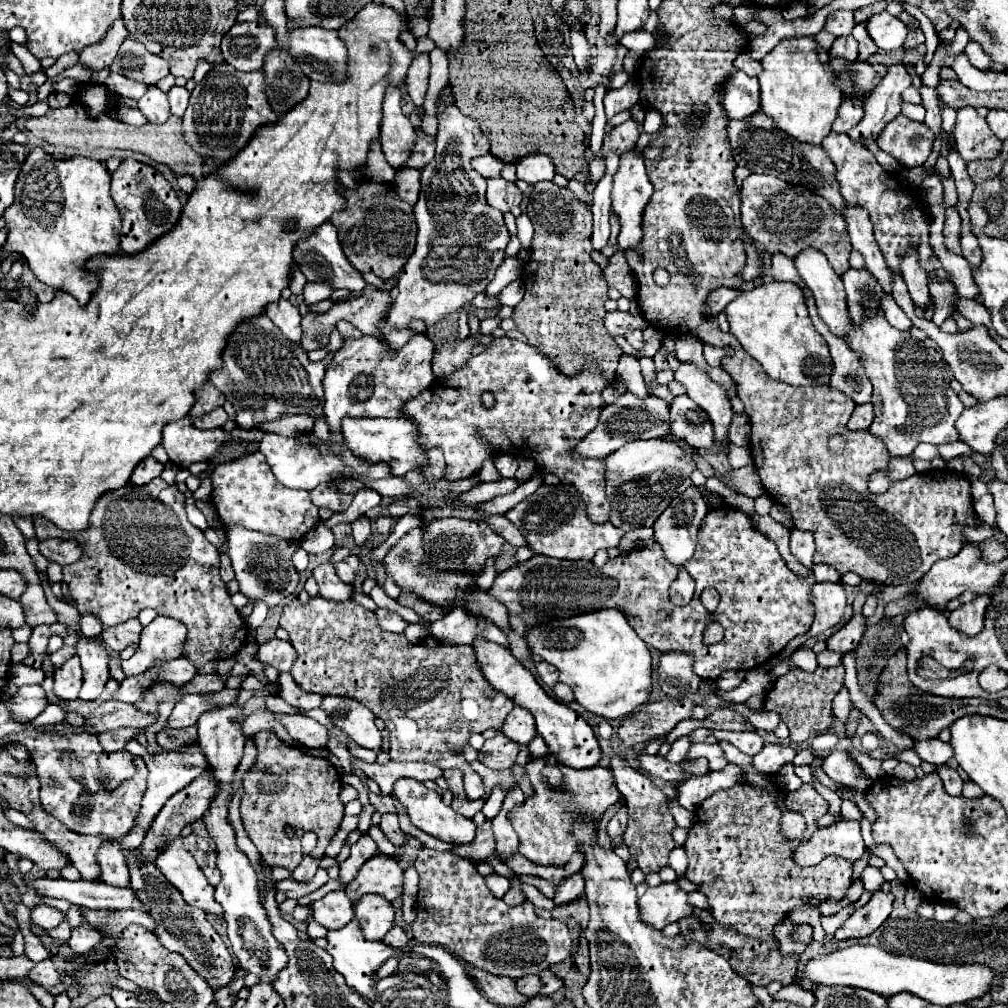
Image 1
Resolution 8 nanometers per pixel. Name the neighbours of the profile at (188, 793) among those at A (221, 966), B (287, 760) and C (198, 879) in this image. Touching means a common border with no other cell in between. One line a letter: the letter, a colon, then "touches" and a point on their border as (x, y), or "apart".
A: touches (143, 859)
B: apart
C: touches (163, 847)

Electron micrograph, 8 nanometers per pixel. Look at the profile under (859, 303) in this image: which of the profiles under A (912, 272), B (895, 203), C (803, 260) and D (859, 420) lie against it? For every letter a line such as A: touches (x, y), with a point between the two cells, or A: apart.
A: apart
B: apart
C: touches (845, 299)
D: apart

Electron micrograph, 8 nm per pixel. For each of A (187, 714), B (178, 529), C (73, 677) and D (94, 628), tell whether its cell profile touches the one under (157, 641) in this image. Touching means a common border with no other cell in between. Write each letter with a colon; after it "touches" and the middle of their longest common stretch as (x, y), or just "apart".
A: apart
B: touches (182, 623)
C: apart
D: apart

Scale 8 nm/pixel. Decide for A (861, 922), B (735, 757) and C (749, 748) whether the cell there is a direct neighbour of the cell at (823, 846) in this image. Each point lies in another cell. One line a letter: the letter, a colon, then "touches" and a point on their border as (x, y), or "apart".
A: apart
B: apart
C: apart

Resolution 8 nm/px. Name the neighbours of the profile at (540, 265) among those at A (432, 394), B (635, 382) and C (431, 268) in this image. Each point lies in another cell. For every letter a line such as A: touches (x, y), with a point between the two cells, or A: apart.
A: touches (561, 372)
B: touches (617, 366)
C: apart

